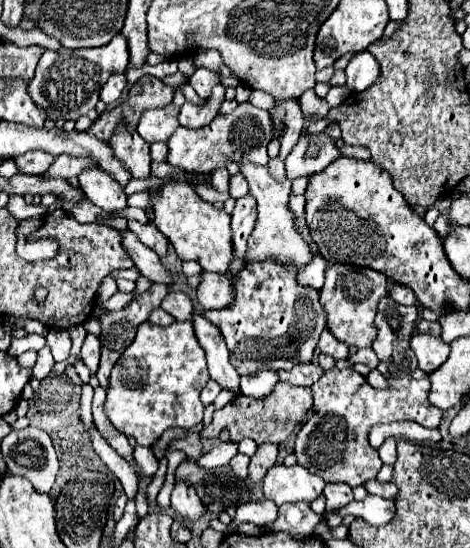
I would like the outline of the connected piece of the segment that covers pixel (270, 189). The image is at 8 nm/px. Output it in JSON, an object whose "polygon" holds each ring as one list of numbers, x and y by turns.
{"polygon":[[248,161,240,165,240,173,246,177,250,185,250,195,258,201,258,221,248,239,246,261,264,261,272,257,278,263,292,263,298,269,302,269,312,259,312,253,310,253,310,245,296,233,294,219,288,213,288,195,290,195,292,181,290,179,274,181,268,173,268,167,256,167]]}

